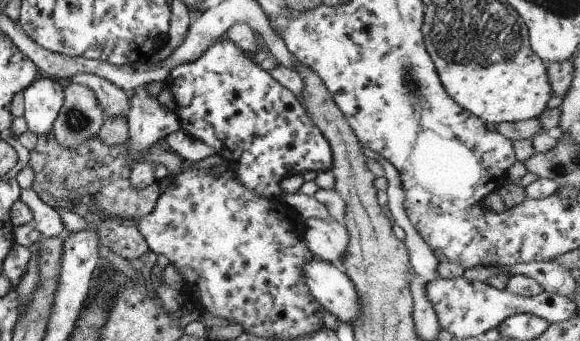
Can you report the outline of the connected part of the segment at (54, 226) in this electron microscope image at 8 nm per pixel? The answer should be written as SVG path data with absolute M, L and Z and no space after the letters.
M31 188L20 190L19 199L28 207L34 220L35 229L41 237L48 238L65 234L58 213L44 203Z

